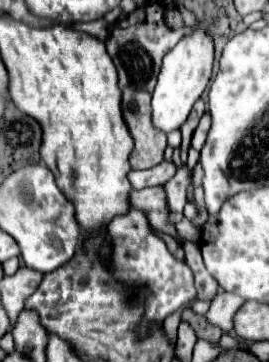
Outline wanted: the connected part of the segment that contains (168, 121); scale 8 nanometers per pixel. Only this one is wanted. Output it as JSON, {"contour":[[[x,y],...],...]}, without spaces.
{"contour":[[[195,26],[193,32],[187,38],[179,40],[177,46],[169,50],[169,54],[163,58],[163,66],[161,66],[159,80],[153,92],[153,102],[151,102],[153,104],[153,124],[161,132],[171,132],[187,120],[193,104],[201,98],[203,90],[209,84],[213,56],[215,56],[215,44],[213,44],[211,34],[207,34],[203,26]]]}

